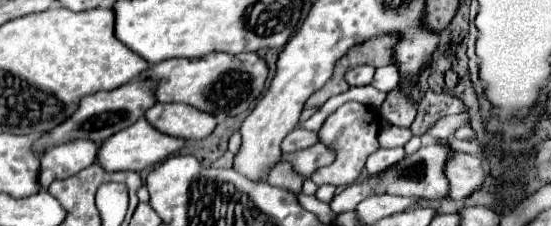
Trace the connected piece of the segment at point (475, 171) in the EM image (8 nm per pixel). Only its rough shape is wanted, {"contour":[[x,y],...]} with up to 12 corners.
{"contour":[[451,151],[451,199],[469,197],[485,179],[483,157]]}

